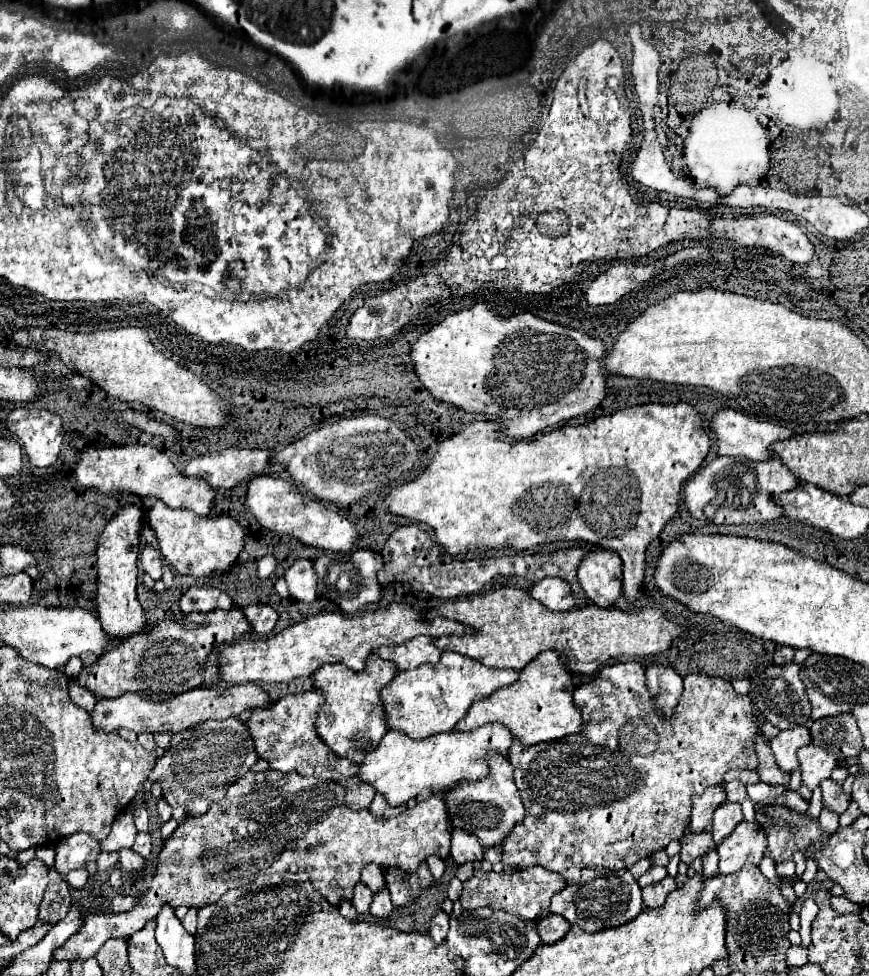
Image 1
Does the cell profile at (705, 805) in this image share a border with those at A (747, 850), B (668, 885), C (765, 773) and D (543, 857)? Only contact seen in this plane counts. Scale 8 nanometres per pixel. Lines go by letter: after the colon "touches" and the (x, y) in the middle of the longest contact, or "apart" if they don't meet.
A: apart
B: apart
C: apart
D: touches (699, 793)

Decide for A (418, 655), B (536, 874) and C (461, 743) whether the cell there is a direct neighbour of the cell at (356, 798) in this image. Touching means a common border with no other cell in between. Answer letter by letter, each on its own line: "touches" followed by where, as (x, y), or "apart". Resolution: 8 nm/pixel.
A: apart
B: apart
C: touches (367, 782)

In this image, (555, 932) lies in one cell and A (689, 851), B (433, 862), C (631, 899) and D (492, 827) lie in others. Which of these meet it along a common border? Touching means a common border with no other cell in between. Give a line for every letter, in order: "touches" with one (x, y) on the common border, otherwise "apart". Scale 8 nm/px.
A: apart
B: apart
C: touches (561, 916)
D: apart

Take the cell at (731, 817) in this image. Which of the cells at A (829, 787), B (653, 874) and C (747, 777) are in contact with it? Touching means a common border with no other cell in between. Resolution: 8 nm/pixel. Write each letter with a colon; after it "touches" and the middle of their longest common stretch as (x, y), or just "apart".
A: apart
B: apart
C: apart

